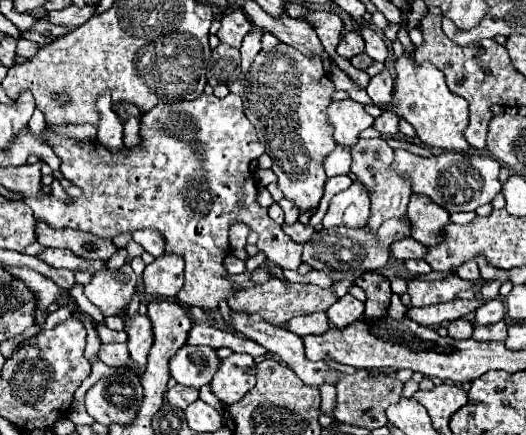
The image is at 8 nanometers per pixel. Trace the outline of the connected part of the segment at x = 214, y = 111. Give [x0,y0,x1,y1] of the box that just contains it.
[24,93,302,311]

